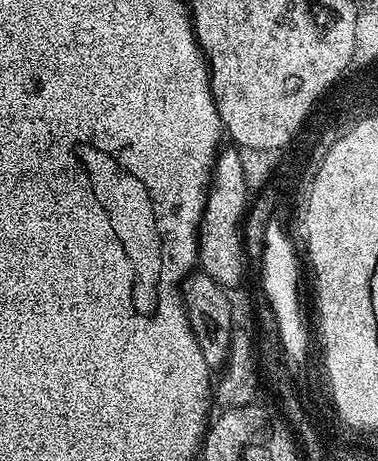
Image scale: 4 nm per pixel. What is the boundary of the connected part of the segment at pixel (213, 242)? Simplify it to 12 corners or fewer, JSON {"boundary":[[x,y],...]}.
{"boundary":[[220,150],[199,222],[201,271],[245,276],[249,207],[241,157]]}

